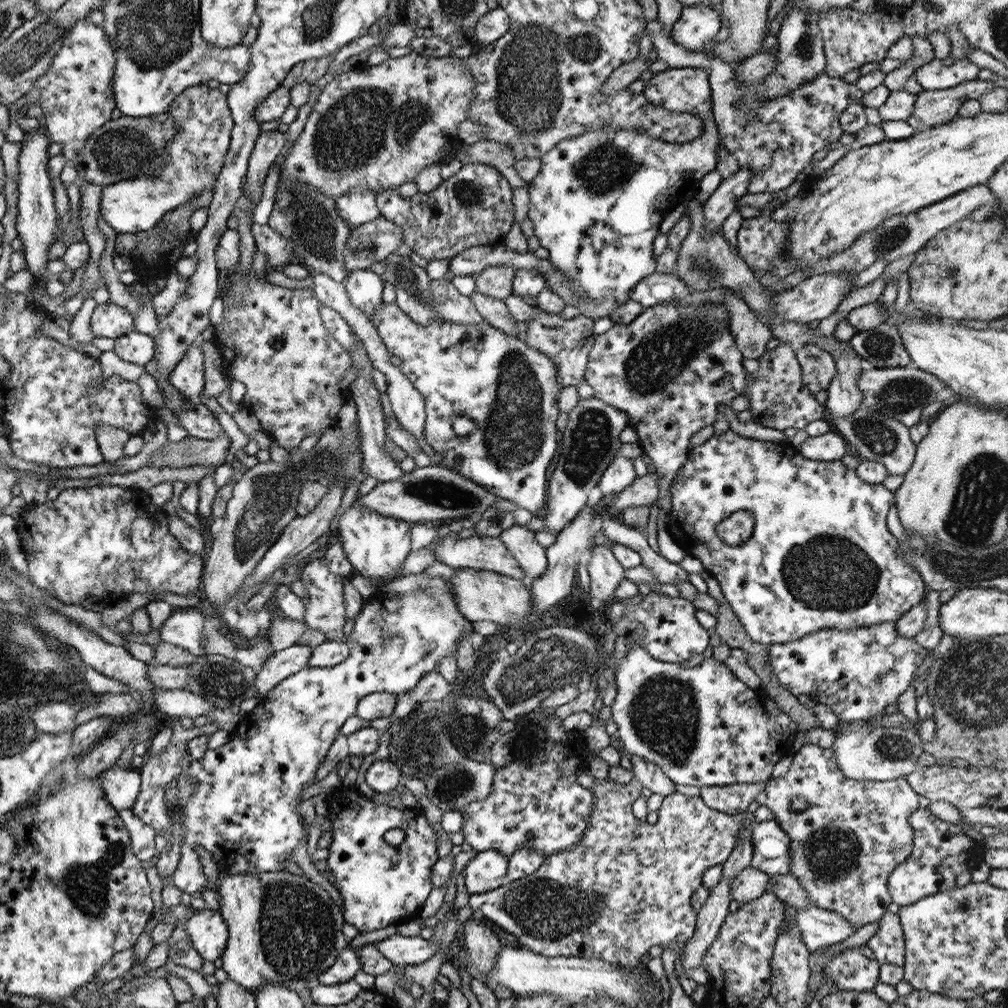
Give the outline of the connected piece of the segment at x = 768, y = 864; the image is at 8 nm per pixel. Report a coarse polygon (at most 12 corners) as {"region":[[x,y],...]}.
{"region":[[774,819],[754,823],[750,866],[789,874],[789,838]]}

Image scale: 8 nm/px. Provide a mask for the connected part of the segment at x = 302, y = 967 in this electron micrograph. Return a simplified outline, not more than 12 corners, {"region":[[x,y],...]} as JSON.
{"region":[[286,870],[223,875],[220,956],[251,993],[304,1003],[349,946],[325,890]]}

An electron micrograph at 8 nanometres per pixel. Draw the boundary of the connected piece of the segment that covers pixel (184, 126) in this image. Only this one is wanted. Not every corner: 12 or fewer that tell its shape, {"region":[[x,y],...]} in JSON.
{"region":[[184,88],[159,169],[107,184],[117,234],[150,232],[203,190],[229,148],[227,94]]}

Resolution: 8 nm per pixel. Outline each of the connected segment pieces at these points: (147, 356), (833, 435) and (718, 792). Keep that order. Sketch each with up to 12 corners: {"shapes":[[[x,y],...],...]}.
{"shapes":[[[133,330],[115,338],[113,352],[144,367],[154,340]],[[837,432],[807,437],[797,451],[809,461],[840,460]],[[765,782],[699,786],[705,806],[728,814],[747,812]]]}

